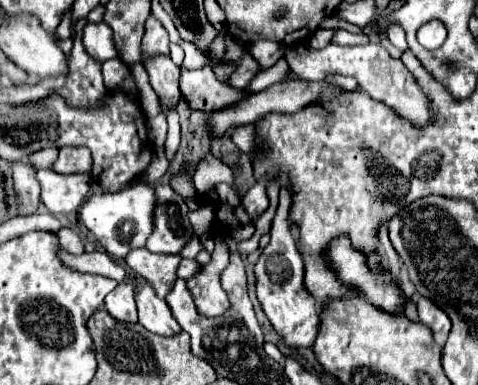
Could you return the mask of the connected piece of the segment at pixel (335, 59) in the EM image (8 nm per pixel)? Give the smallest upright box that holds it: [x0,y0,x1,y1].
[285,43,433,127]

